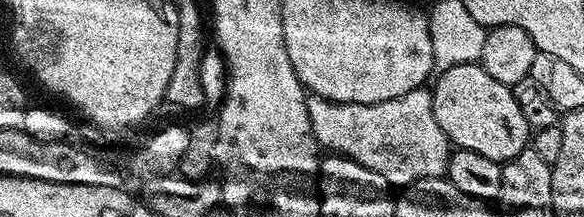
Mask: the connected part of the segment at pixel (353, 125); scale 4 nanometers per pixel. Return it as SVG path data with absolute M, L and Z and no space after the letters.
M430 88L414 89L405 95L397 95L397 99L385 99L372 105L341 103L311 95L307 98L307 110L315 140L324 150L353 159L353 163L361 163L361 167L369 167L369 171L377 171L377 175L381 175L381 179L385 179L392 187L406 187L430 177L442 177L447 172L453 146L447 140L445 131L441 131L437 115L433 115Z

